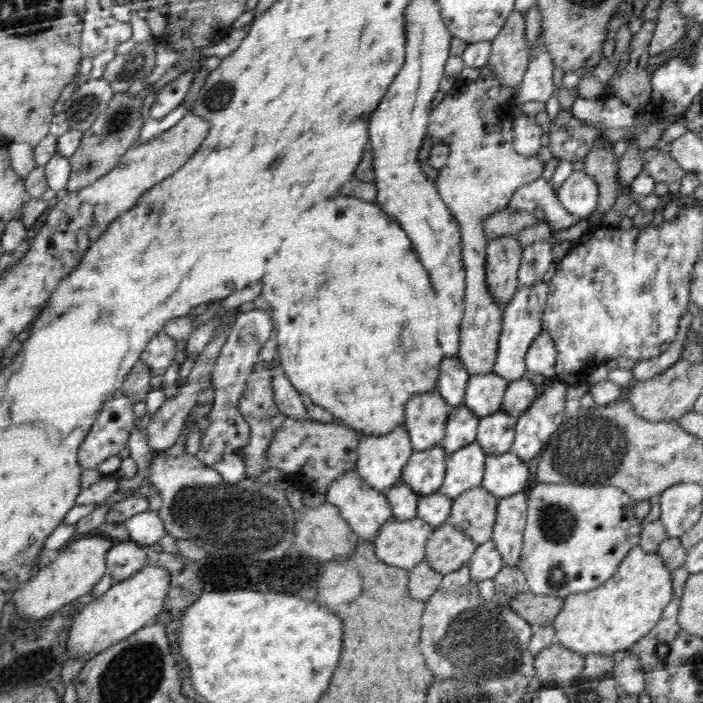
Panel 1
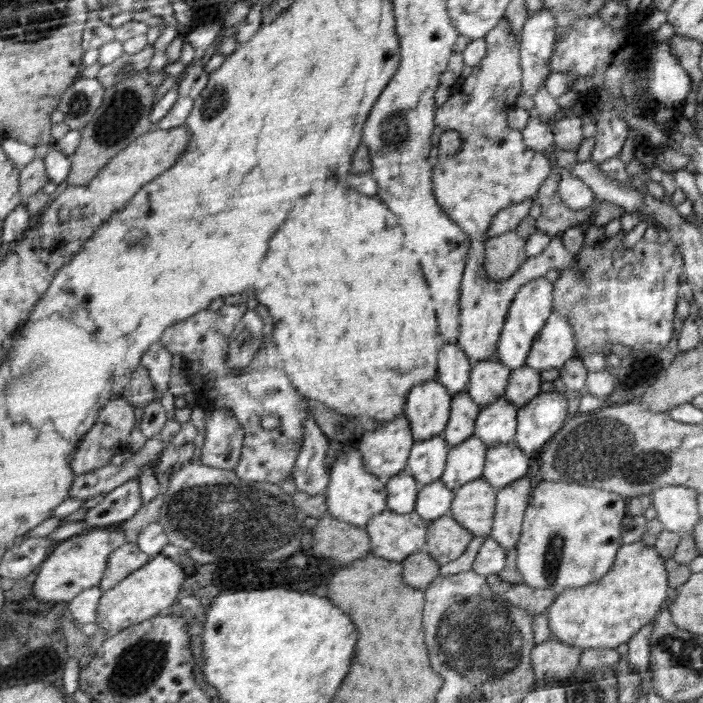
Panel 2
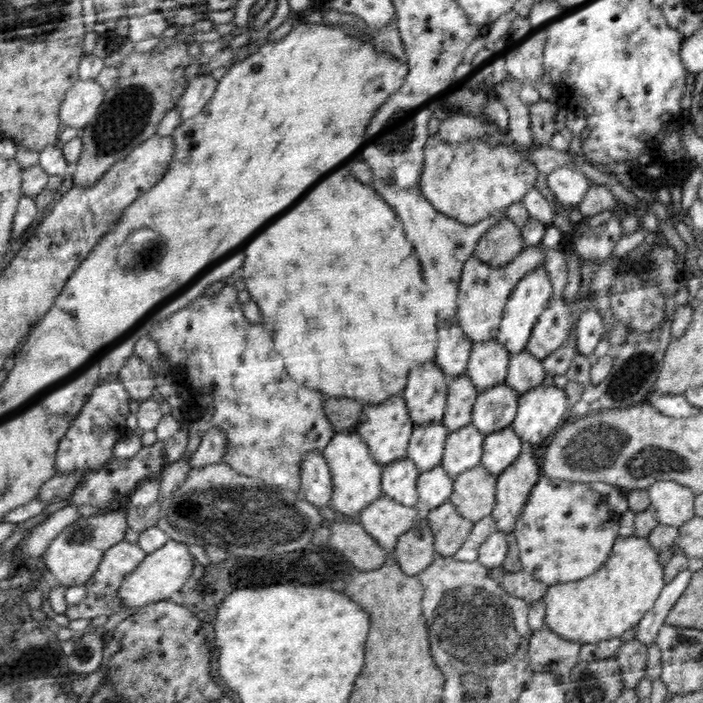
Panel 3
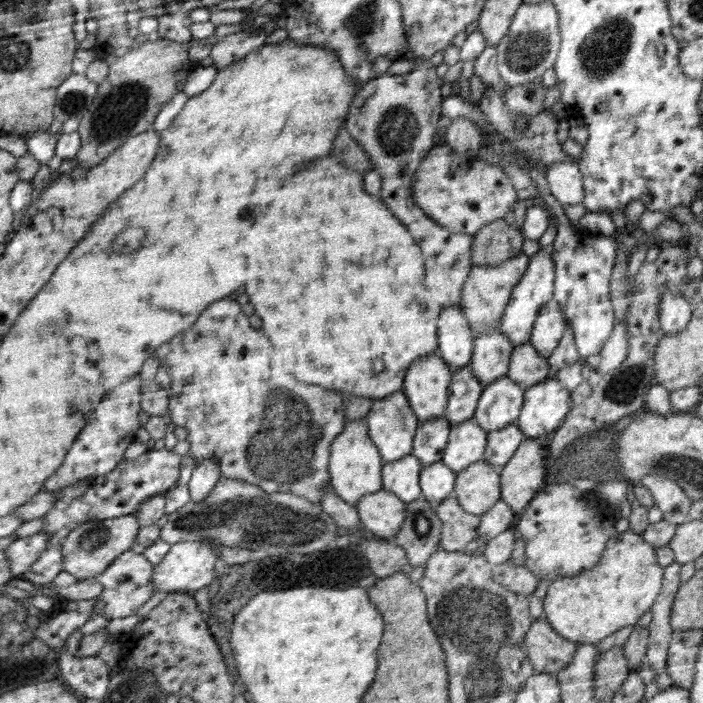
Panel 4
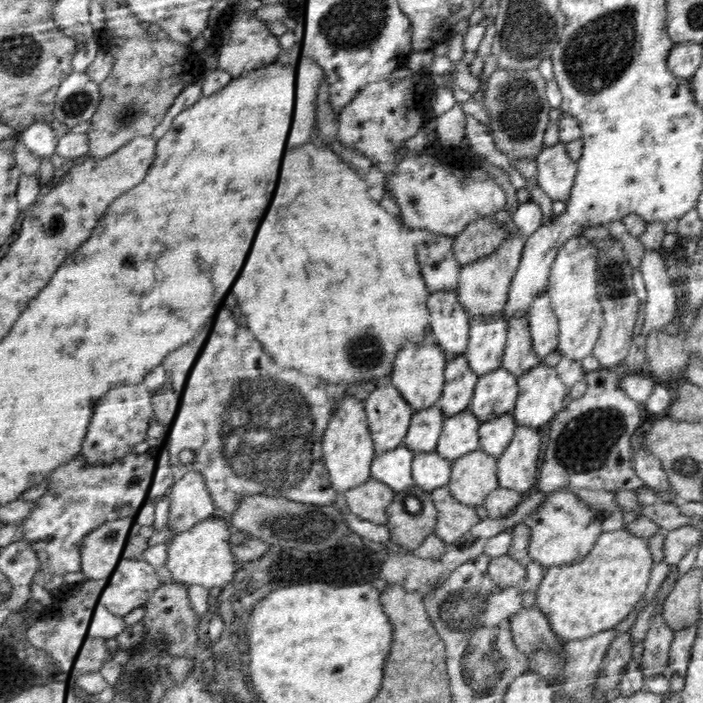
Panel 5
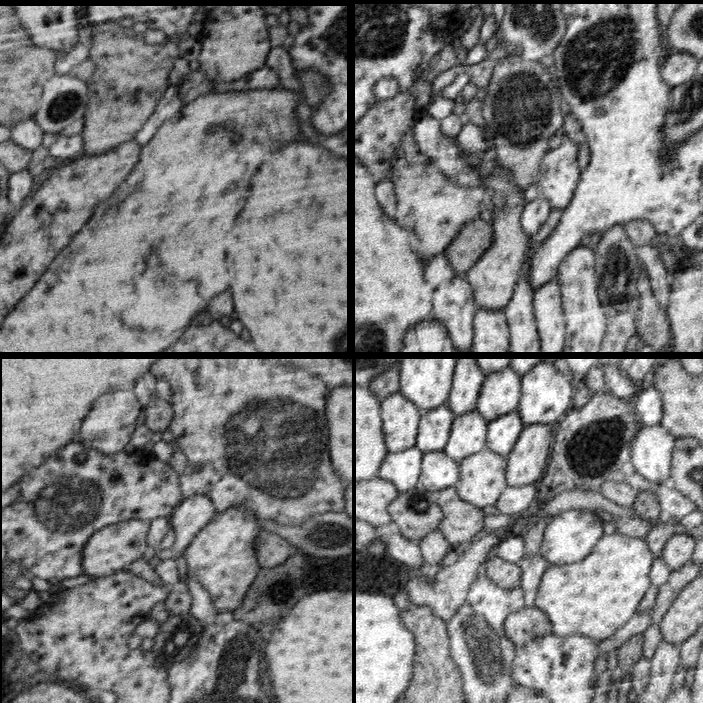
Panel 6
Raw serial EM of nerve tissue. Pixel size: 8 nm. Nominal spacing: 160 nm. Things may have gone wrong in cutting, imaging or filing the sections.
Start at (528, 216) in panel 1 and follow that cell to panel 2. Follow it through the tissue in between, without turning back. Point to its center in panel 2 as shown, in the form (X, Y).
(556, 218)

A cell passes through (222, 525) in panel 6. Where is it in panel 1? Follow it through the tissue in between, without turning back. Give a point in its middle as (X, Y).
(123, 611)

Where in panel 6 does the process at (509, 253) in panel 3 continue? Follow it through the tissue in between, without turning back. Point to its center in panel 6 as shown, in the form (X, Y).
(473, 242)

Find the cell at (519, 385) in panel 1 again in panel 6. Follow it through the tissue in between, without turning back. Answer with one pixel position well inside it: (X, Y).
(524, 335)

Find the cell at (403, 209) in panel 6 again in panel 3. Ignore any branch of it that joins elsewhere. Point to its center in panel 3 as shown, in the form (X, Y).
(467, 184)

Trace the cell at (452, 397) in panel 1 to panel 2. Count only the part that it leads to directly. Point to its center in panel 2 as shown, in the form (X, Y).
(454, 369)

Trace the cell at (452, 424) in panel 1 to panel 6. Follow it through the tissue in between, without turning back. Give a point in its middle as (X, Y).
(468, 378)

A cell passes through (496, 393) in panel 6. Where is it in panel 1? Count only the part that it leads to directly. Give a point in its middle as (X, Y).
(496, 436)

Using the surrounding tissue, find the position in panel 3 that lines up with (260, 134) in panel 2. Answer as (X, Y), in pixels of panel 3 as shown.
(266, 144)

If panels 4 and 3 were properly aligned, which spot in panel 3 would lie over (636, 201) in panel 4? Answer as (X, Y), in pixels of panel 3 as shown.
(632, 195)

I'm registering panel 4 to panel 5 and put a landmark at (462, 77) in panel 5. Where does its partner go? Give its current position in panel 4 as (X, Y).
(466, 78)

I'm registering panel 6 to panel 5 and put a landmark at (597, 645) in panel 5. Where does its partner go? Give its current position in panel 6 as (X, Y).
(603, 653)

